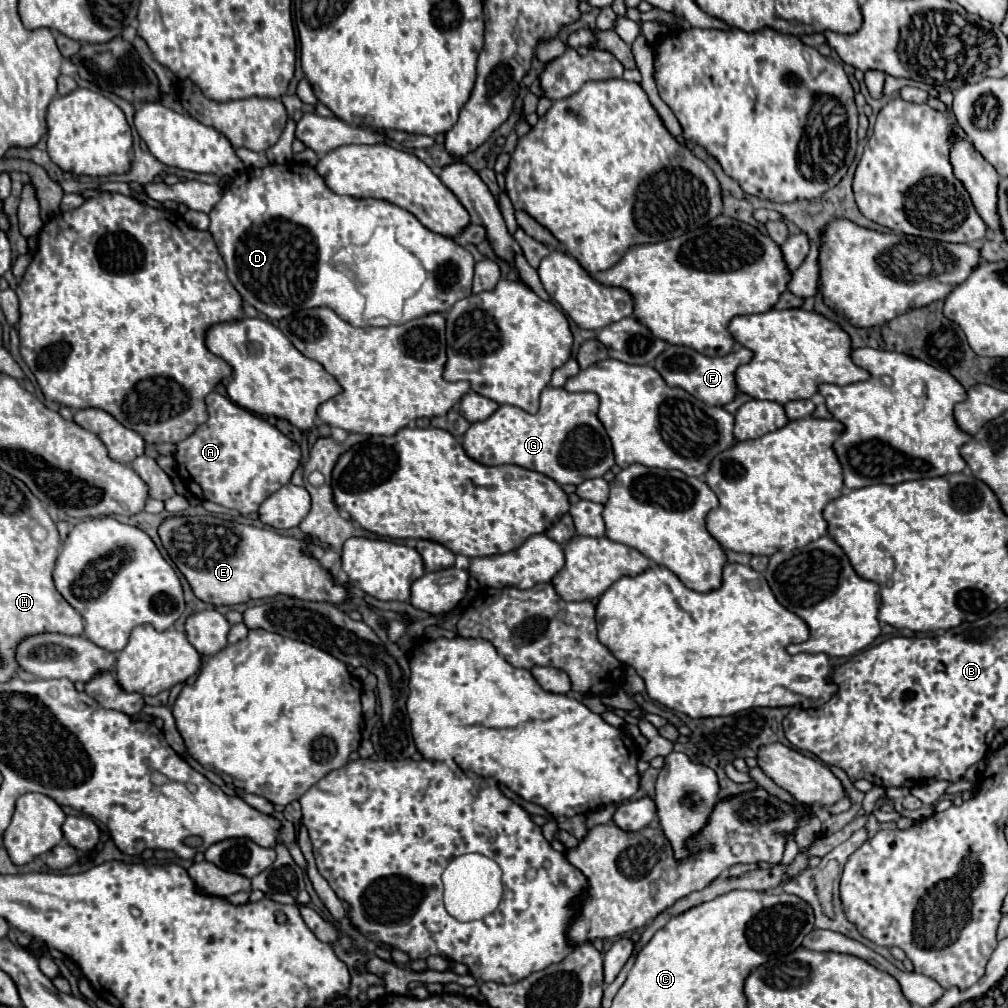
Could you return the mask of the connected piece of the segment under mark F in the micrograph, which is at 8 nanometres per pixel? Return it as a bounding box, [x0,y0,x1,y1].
[652,344,752,406]

